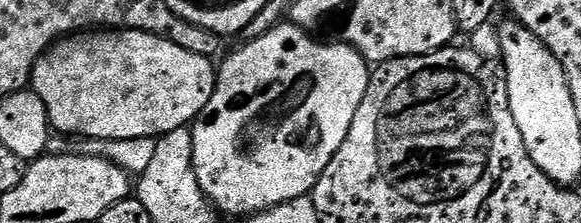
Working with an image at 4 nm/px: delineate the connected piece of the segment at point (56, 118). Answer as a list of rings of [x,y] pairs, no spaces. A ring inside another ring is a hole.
[[[95,29],[90,33],[75,33],[64,37],[58,43],[48,47],[45,54],[37,61],[31,74],[30,86],[47,110],[47,116],[56,132],[64,131],[67,135],[79,135],[83,139],[132,139],[133,137],[158,137],[173,129],[181,129],[194,124],[199,114],[209,105],[209,97],[213,97],[217,67],[214,62],[197,53],[189,53],[189,49],[181,49],[181,45],[173,45],[173,41],[163,39],[159,35],[150,35],[144,31],[120,31],[118,29]]]

